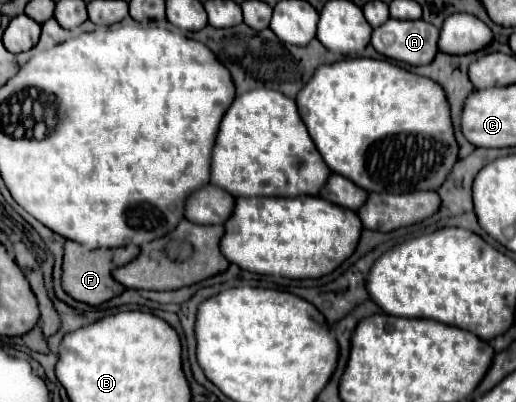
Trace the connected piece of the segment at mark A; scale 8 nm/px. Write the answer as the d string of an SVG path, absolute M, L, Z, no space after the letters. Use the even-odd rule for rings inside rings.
M387 19L385 25L373 29L371 45L387 59L409 65L427 65L437 53L437 37L439 29L421 19Z

